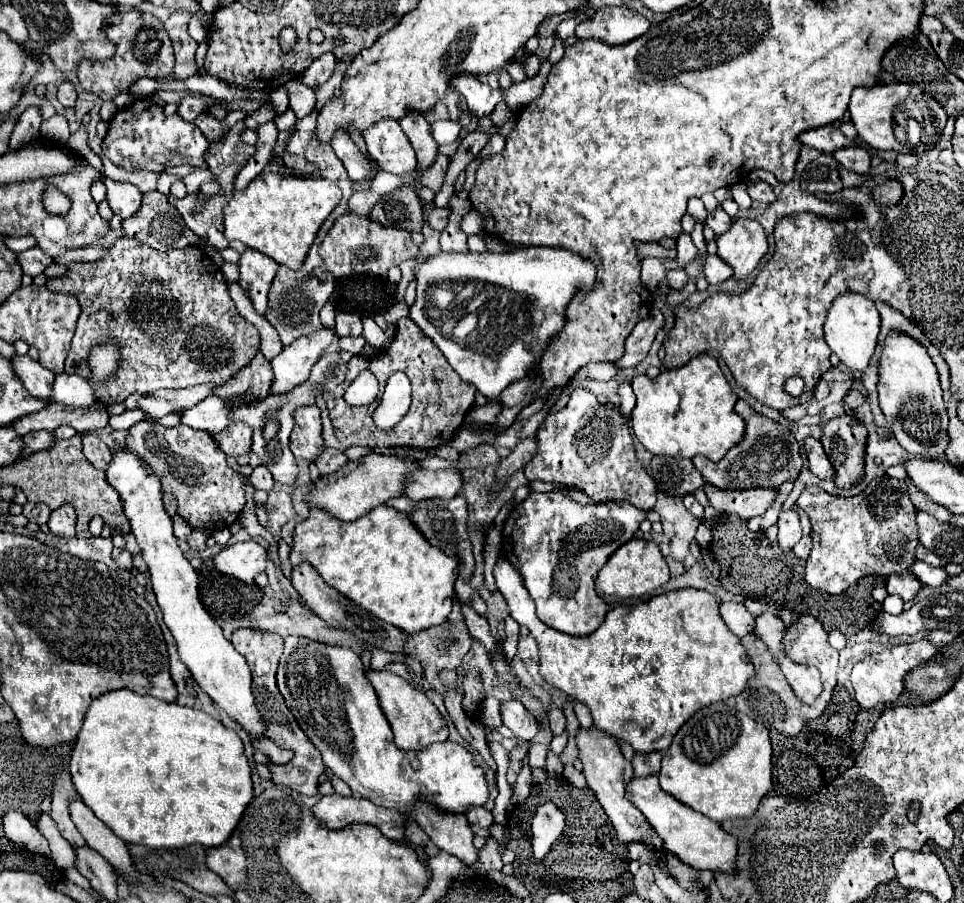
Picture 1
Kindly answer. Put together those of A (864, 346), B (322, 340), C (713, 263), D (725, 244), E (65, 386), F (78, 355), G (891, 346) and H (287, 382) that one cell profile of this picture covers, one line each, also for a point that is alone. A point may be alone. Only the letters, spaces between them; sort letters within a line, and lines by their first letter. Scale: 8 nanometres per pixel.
A
B H
C
D
E
F
G

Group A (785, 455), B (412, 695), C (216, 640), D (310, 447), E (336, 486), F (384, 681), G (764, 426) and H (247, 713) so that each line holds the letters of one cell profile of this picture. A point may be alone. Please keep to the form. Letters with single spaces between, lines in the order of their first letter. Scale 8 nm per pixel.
A G
B F
C H
D
E

